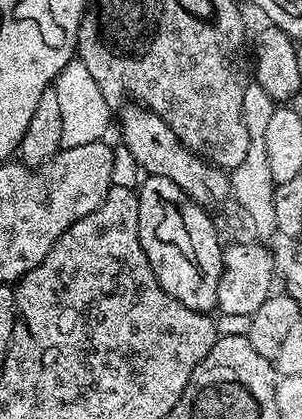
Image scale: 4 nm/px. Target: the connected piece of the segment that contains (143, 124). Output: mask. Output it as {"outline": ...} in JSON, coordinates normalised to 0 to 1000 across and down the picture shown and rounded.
{"outline":[[[417,248],[401,255],[404,270],[404,339],[401,346],[450,379],[460,408],[487,418],[543,420],[583,439],[636,480],[672,496],[699,496],[719,482],[765,470],[762,430],[752,408],[705,387],[685,387],[636,365],[556,305],[556,296],[517,267],[467,248]]]}

